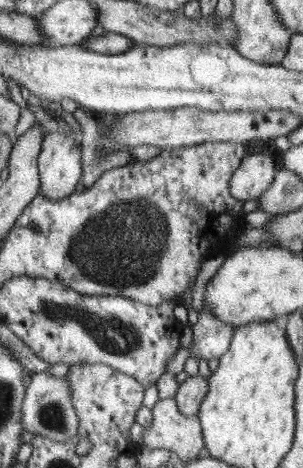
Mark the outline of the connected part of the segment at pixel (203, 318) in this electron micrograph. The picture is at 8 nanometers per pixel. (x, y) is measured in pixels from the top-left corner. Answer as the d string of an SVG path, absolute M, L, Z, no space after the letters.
M203 306L199 311L198 322L193 326L193 346L189 346L190 357L196 360L211 360L211 358L222 357L230 348L230 342L234 336L233 324L221 322L219 318L215 318L215 314L209 314L209 308Z

